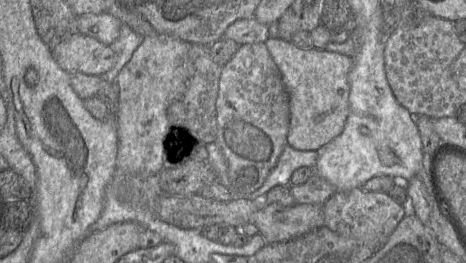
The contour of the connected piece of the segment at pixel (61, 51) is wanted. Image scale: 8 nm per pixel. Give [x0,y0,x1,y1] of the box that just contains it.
[51,33,116,77]

